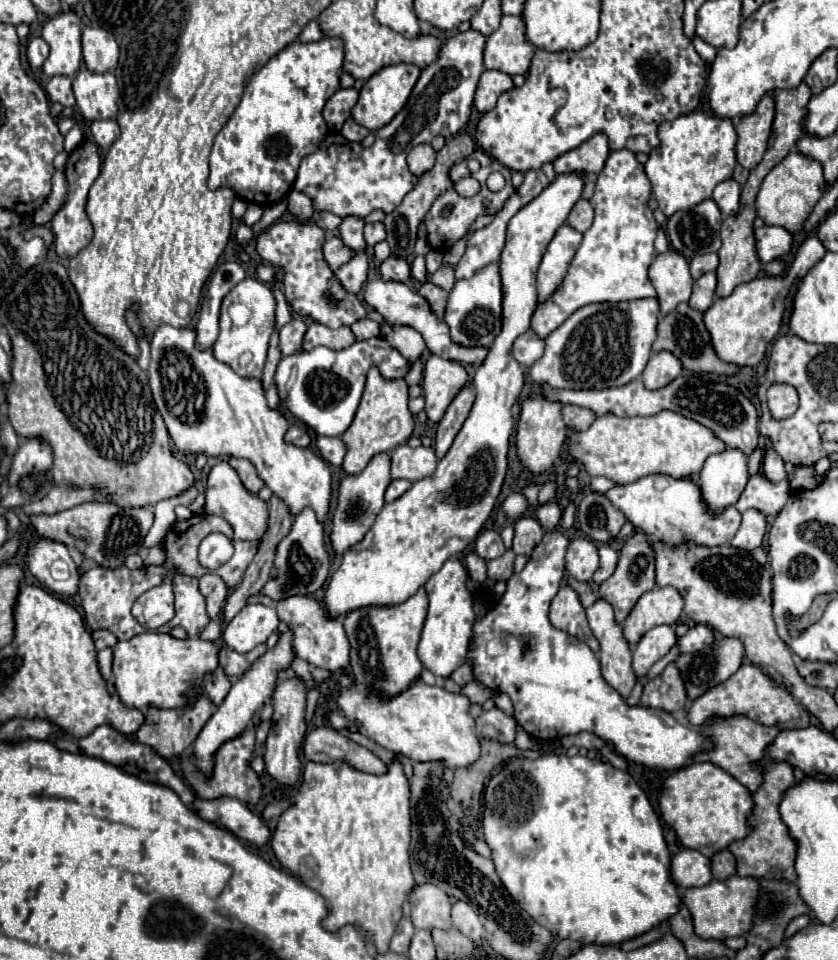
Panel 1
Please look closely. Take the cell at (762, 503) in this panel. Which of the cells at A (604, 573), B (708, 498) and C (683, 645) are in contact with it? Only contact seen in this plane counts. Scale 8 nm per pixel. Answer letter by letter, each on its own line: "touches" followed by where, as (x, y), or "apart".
A: apart
B: touches (742, 491)
C: apart

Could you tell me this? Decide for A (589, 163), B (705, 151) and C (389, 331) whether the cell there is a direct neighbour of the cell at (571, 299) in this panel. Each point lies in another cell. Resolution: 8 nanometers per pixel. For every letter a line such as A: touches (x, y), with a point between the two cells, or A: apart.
A: touches (604, 163)
B: touches (648, 179)
C: apart

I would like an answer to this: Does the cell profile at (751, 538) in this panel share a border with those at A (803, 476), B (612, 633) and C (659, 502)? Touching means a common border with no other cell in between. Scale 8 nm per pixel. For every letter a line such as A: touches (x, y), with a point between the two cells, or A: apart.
A: apart
B: apart
C: touches (737, 530)

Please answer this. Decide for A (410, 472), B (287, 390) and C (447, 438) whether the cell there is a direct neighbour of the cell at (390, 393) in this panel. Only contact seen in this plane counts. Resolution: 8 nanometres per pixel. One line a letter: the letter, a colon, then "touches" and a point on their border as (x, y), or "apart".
A: touches (396, 446)
B: touches (363, 390)
C: apart

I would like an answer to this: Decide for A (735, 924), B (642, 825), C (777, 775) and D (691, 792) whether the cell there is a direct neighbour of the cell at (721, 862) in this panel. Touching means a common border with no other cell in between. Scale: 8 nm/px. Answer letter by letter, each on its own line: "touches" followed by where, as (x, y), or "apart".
A: touches (724, 880)
B: apart
C: touches (734, 858)
D: touches (718, 852)

